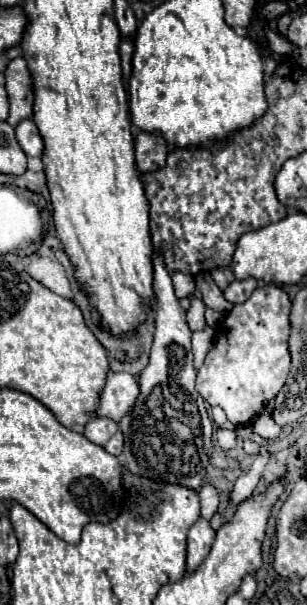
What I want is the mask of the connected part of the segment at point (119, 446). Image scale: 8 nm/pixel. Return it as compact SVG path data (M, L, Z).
M115 432L113 438L105 444L105 450L113 456L119 456L123 452L123 434L121 432Z

